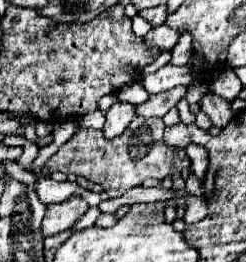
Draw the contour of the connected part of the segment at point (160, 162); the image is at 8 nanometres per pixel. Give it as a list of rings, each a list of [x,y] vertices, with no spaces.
[[[134,117],[126,131],[114,139],[106,139],[102,131],[96,129],[80,129],[68,143],[64,143],[42,167],[44,175],[52,175],[54,171],[74,173],[86,177],[108,193],[108,197],[120,197],[128,189],[142,185],[144,179],[156,177],[164,179],[166,175],[180,173],[190,165],[184,149],[168,147],[162,139],[164,123],[160,117]]]

